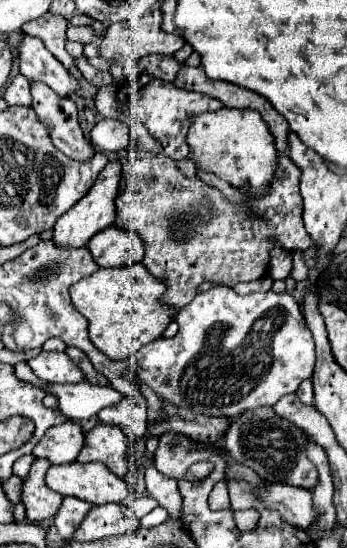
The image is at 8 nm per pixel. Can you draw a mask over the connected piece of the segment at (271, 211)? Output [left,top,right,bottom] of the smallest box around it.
[115,154,313,308]

